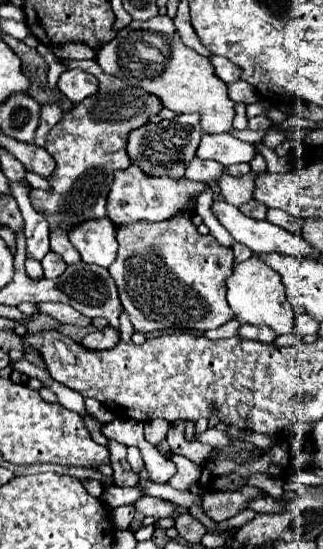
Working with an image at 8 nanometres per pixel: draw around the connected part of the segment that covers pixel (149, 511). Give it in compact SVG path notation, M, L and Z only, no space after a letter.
M141 497L139 501L135 501L137 513L143 513L145 517L153 517L153 519L163 519L163 517L175 517L177 507L171 501L163 501L157 497Z

